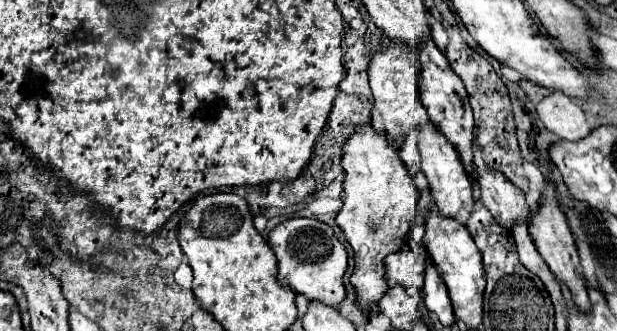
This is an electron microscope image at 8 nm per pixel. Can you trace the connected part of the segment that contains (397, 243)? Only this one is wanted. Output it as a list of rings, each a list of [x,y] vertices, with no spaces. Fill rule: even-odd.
[[[370,123],[354,127],[354,133],[344,143],[340,165],[344,169],[344,207],[340,209],[336,223],[356,251],[350,283],[356,287],[360,307],[378,311],[376,303],[388,289],[384,281],[384,257],[400,251],[402,243],[408,239],[416,217],[418,191],[410,171],[398,155],[398,147],[394,147],[386,131],[376,131]]]

